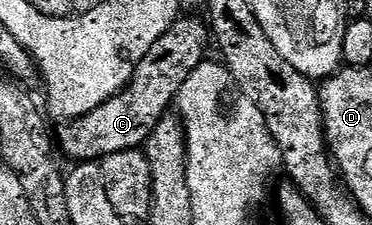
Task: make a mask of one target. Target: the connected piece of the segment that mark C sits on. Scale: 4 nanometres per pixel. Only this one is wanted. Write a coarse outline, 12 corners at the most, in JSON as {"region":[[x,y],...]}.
{"region":[[178,16],[120,93],[55,141],[73,163],[141,149],[201,68],[211,30]]}

